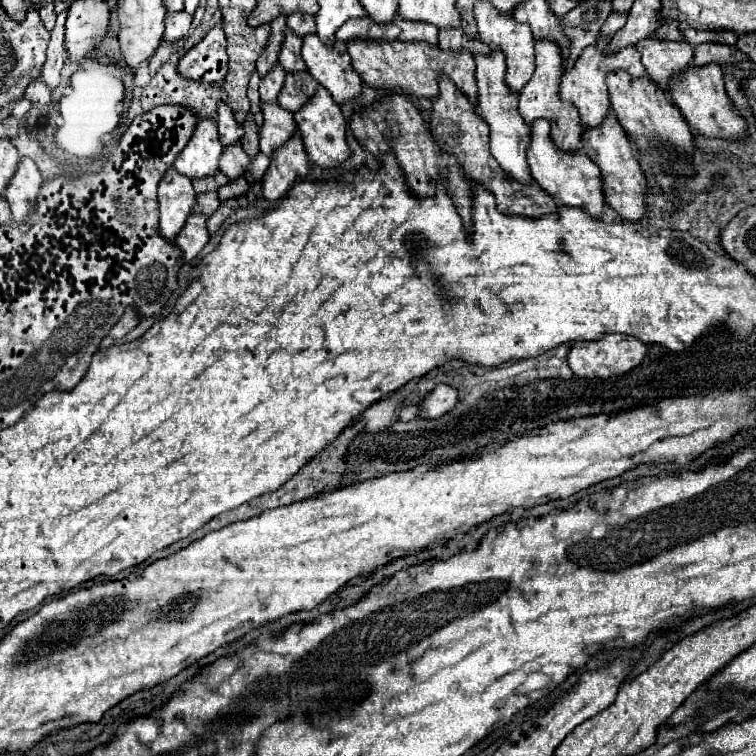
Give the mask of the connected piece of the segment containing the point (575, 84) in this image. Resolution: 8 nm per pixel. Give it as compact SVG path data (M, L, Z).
M596 43L596 45L590 45L588 49L584 49L584 53L576 59L576 65L564 73L562 83L560 83L560 97L578 107L582 127L596 127L608 115L610 99L608 99L608 89L606 89L606 75L614 69L624 69L632 77L640 77L644 73L644 65L640 63L638 49L630 45L628 49L620 49L616 53L606 55Z

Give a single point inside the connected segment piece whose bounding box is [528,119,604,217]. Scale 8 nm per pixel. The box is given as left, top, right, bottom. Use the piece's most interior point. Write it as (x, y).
(572, 179)

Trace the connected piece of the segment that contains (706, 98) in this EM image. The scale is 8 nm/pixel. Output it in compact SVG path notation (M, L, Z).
M710 63L704 67L688 67L684 75L672 77L668 83L670 97L682 111L684 119L688 121L692 133L702 133L706 137L722 137L722 139L742 139L746 137L746 121L738 115L734 105L730 103L726 91L724 91L724 81L722 81L722 71L718 63Z

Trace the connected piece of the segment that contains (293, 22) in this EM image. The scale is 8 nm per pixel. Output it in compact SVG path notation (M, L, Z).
M292 13L292 15L286 17L286 21L288 21L288 27L290 27L296 35L300 35L300 37L304 37L304 35L308 35L308 33L314 33L314 29L316 29L314 15Z

